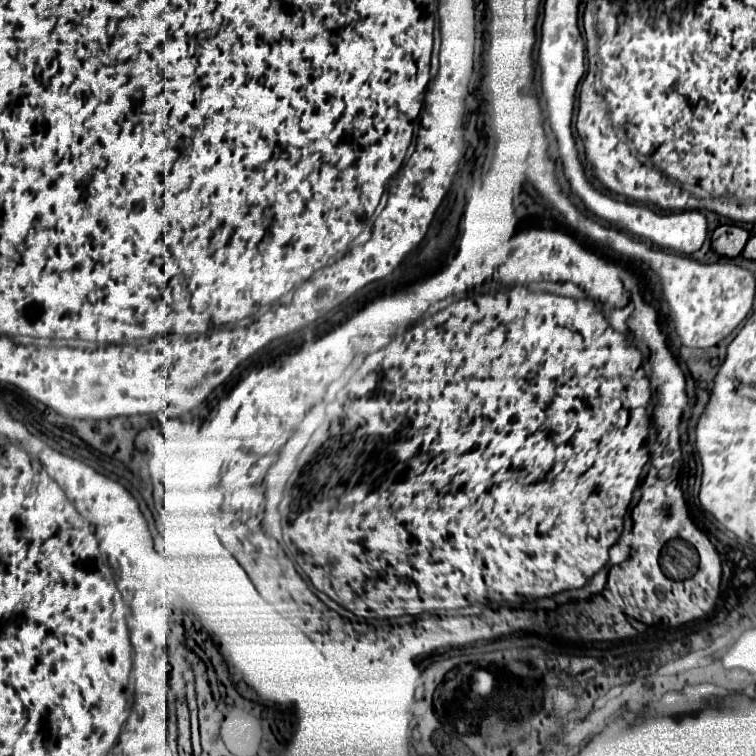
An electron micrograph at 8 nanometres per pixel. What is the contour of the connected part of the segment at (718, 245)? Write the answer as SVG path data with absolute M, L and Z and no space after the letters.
M735 224L717 226L711 234L713 250L721 256L727 256L727 258L739 256L743 252L747 240L749 240L749 232L741 226L735 226Z

